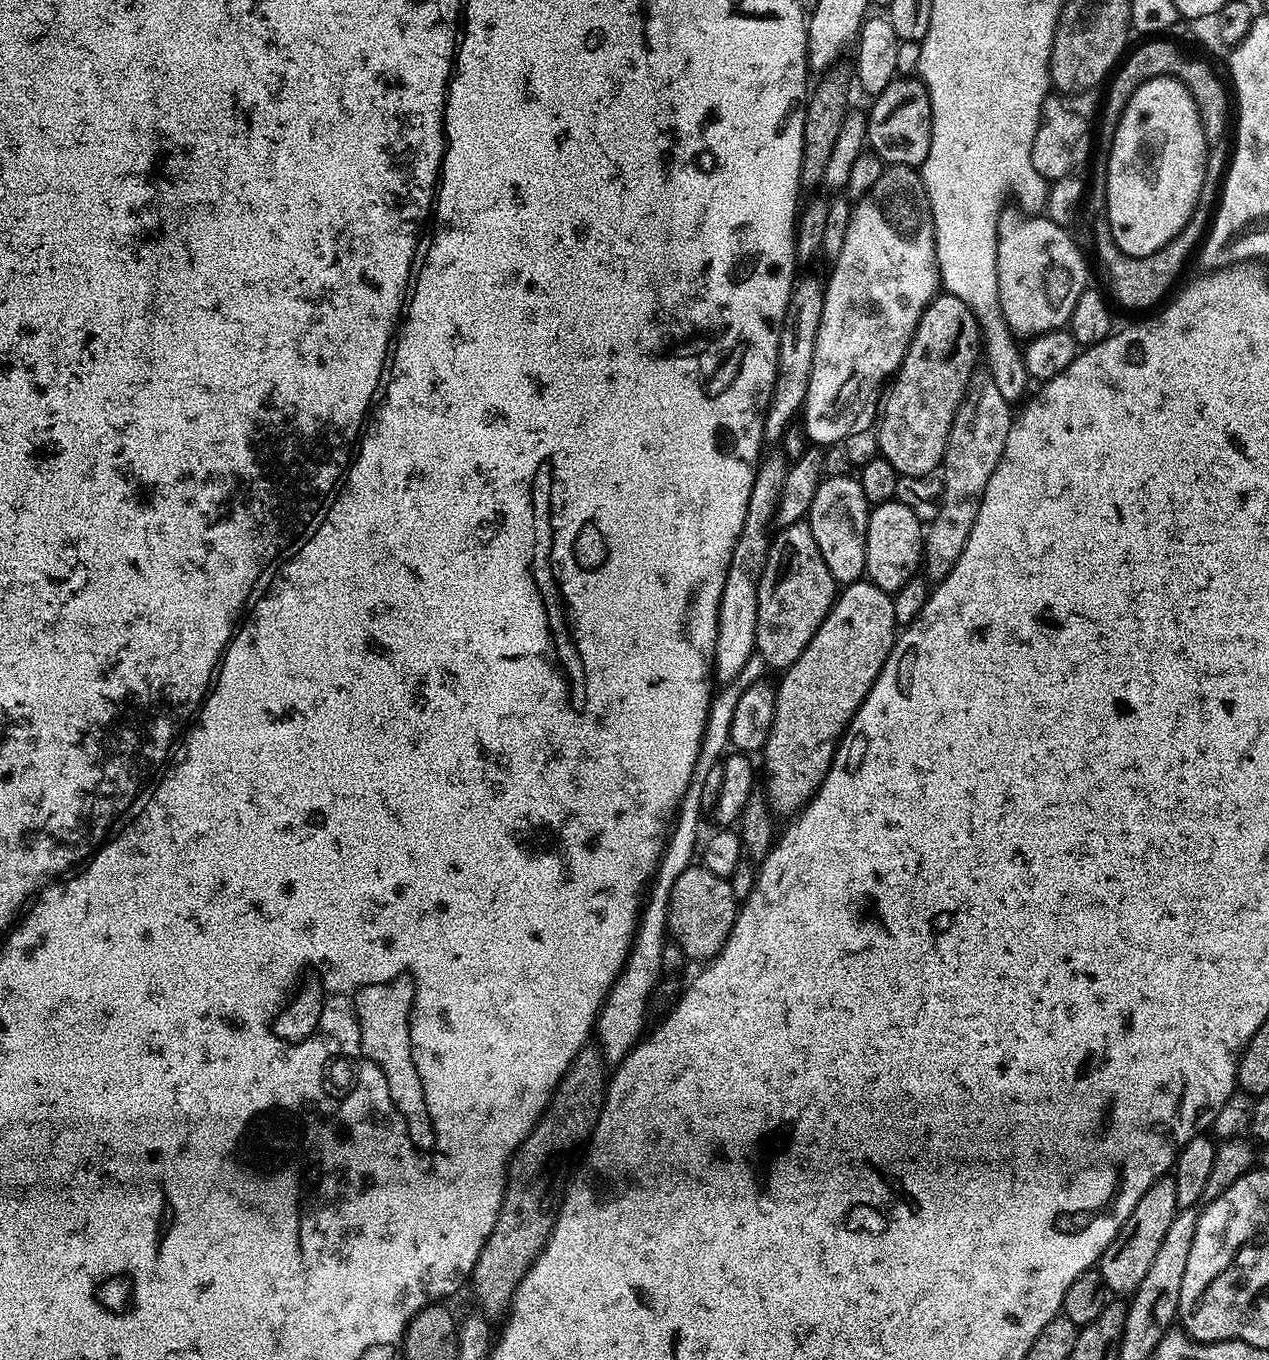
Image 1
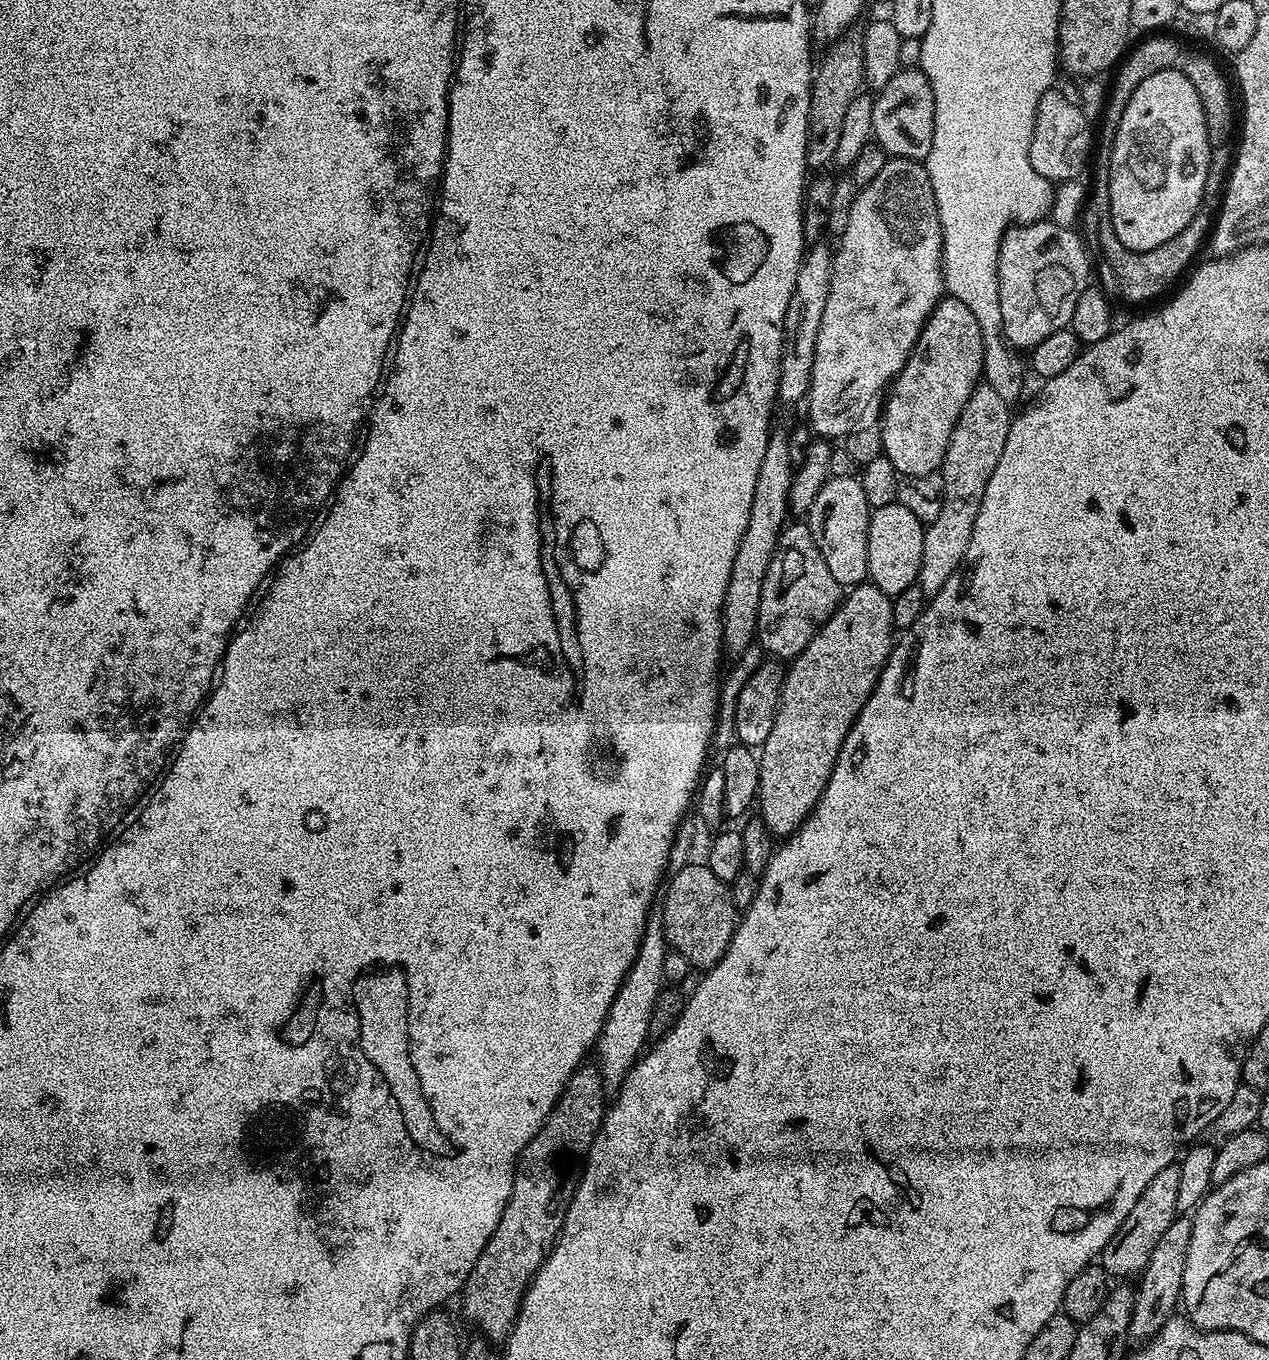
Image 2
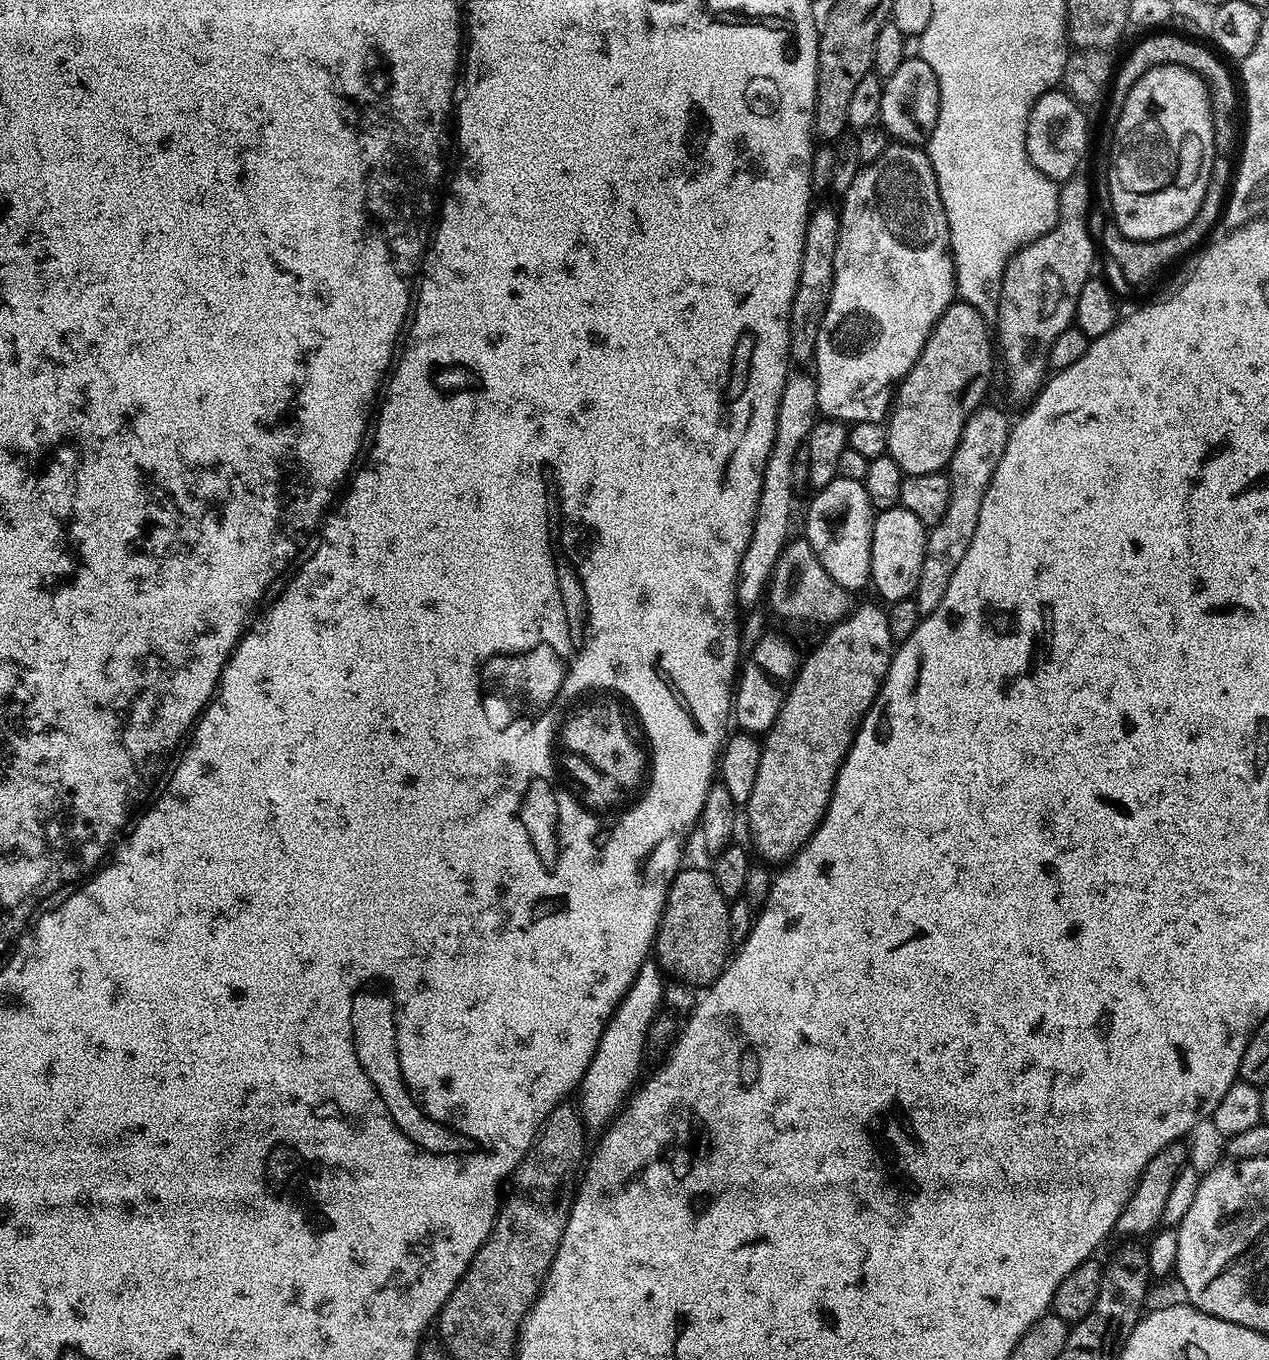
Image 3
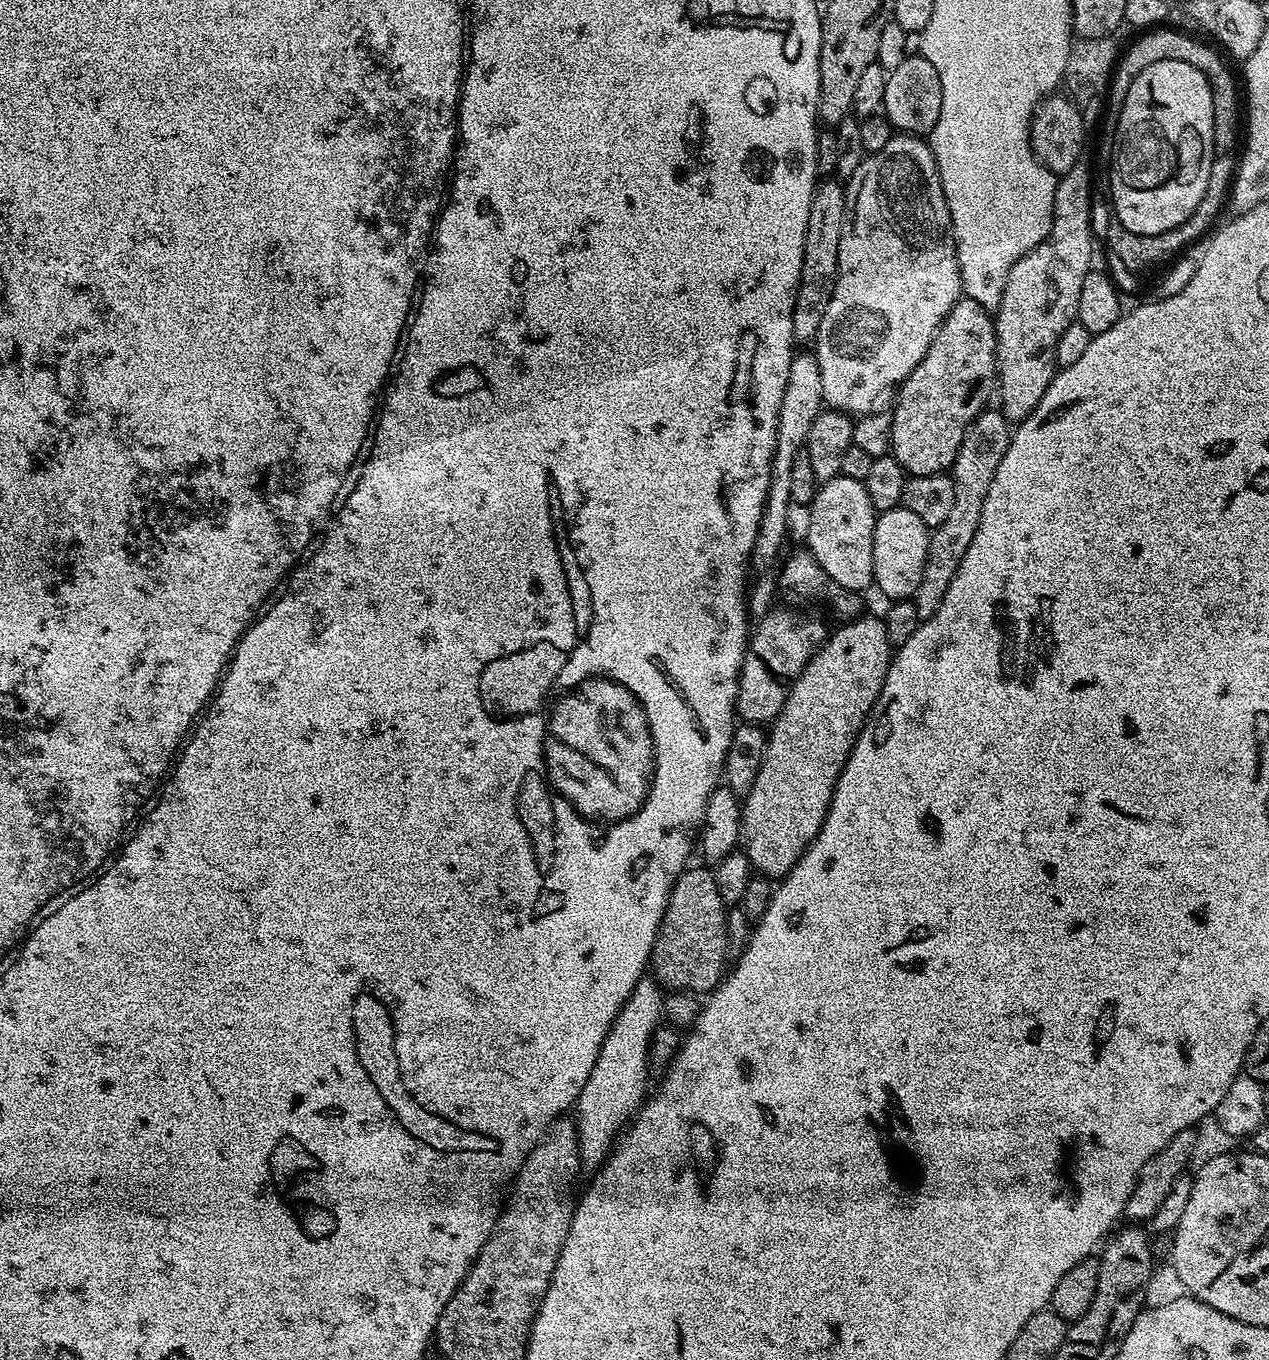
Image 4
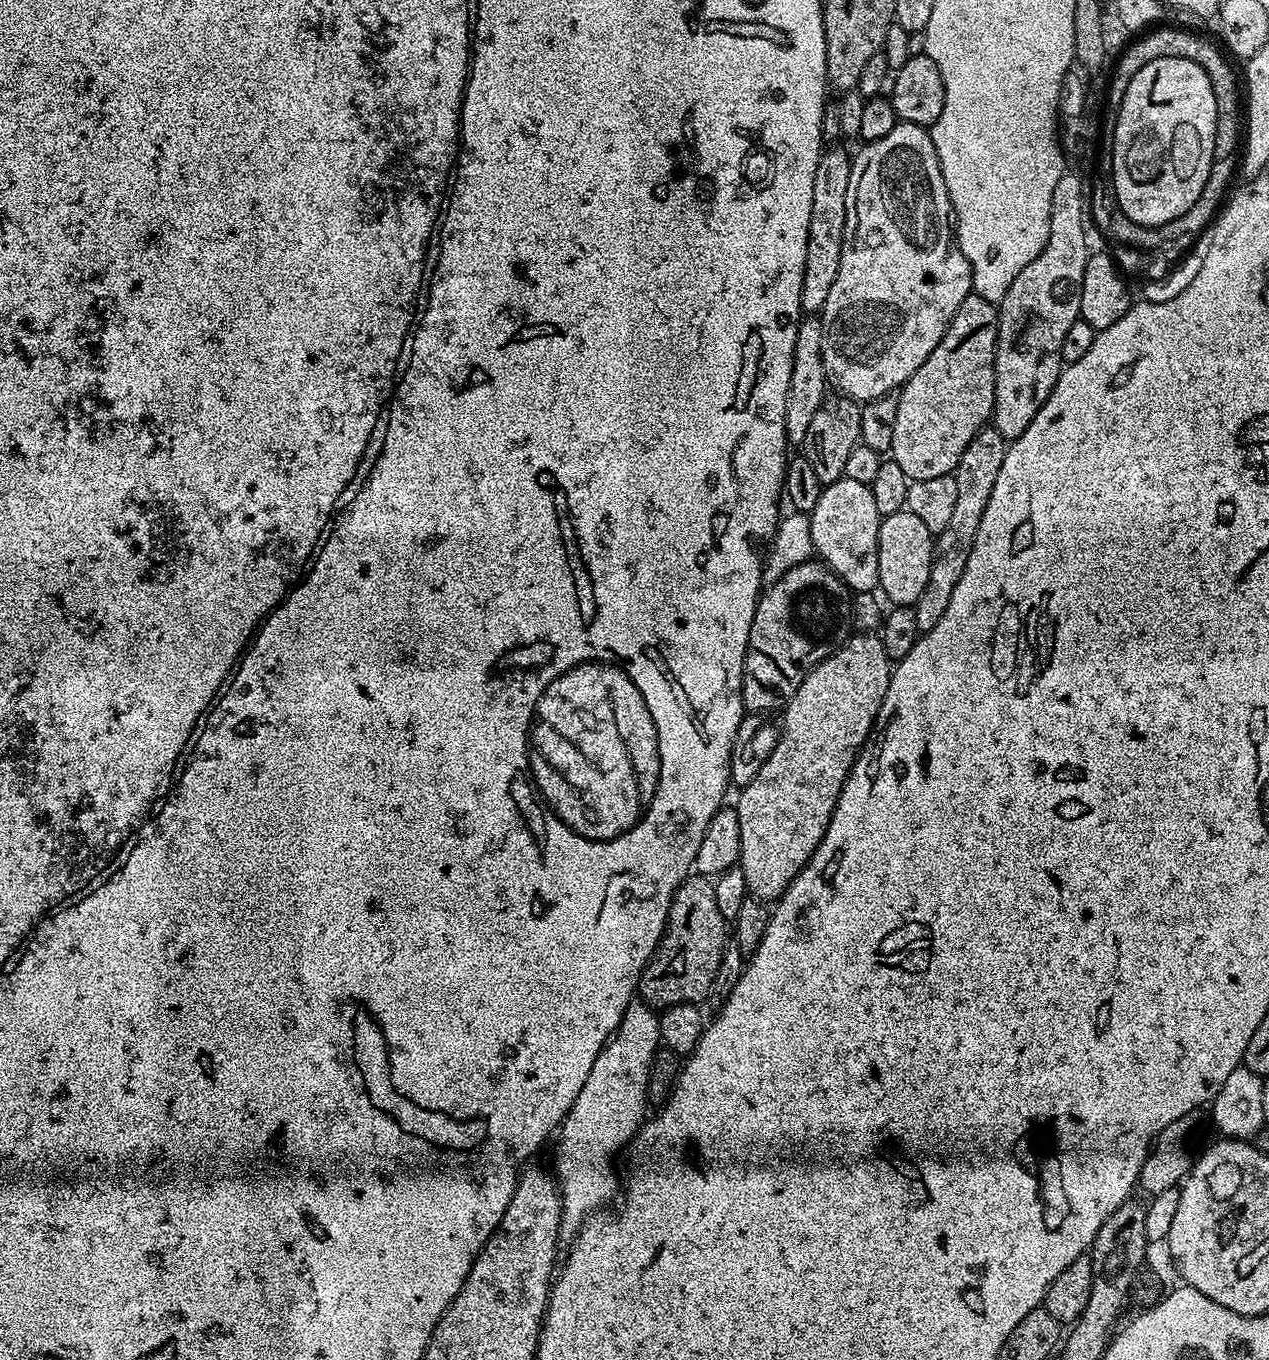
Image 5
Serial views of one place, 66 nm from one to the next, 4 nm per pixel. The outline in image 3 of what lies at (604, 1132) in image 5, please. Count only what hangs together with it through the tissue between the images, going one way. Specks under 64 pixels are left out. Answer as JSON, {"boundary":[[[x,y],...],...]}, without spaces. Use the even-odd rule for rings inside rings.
{"boundary":[[[645,962],[642,970],[638,970],[623,1000],[620,1001],[615,1014],[608,1020],[606,1030],[598,1042],[598,1050],[582,1081],[584,1098],[579,1100],[578,1107],[584,1117],[585,1125],[607,1125],[624,1107],[630,1093],[637,1087],[641,1079],[640,1067],[643,1066],[644,1060],[646,1061],[644,1043],[647,1031],[652,1019],[661,1011],[665,1003],[665,983],[666,976],[659,963]]]}

